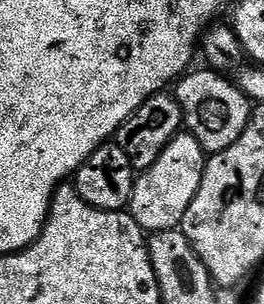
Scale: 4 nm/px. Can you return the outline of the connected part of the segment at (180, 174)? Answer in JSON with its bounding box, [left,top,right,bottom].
[128,134,207,232]

